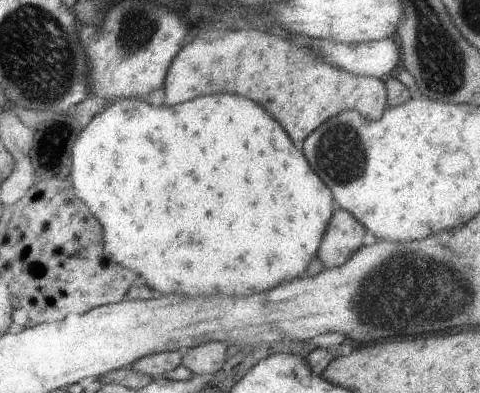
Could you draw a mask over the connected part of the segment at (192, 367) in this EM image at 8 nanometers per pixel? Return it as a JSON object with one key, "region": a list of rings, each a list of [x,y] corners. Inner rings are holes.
{"region":[[[218,341],[203,342],[187,349],[179,364],[192,375],[215,373],[222,368],[222,364],[226,360],[226,348],[225,344]]]}

